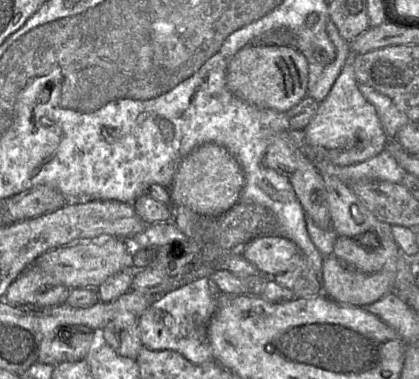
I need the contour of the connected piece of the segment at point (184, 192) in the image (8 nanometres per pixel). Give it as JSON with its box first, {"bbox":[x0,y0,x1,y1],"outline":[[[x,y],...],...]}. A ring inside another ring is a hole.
{"bbox":[169,143,244,216],"outline":[[[206,143],[180,162],[169,191],[173,205],[183,205],[199,215],[216,216],[239,201],[243,186],[244,174],[235,158],[223,146]]]}

